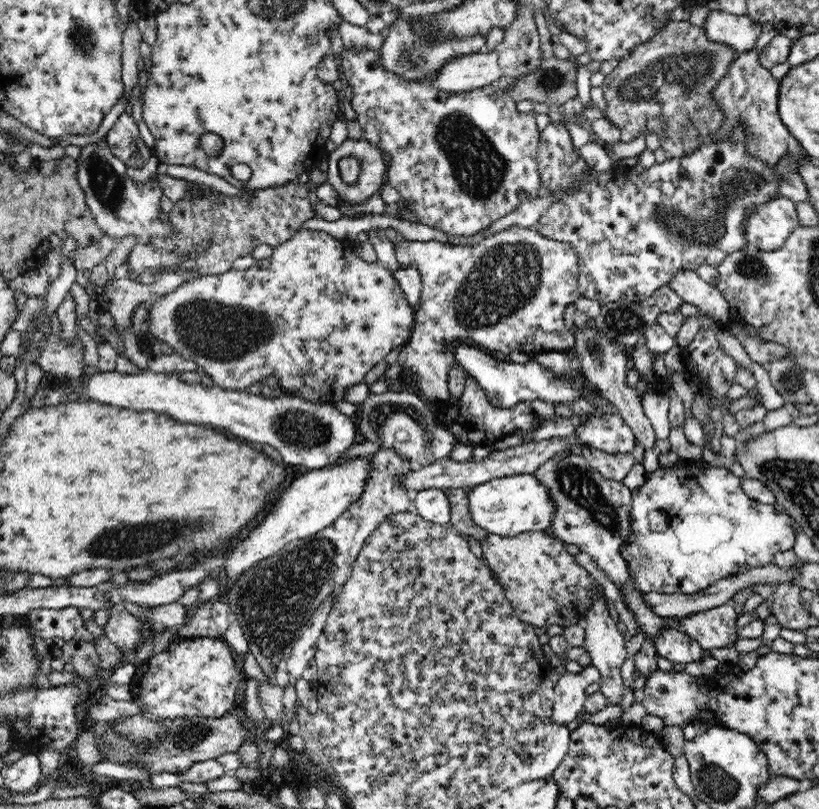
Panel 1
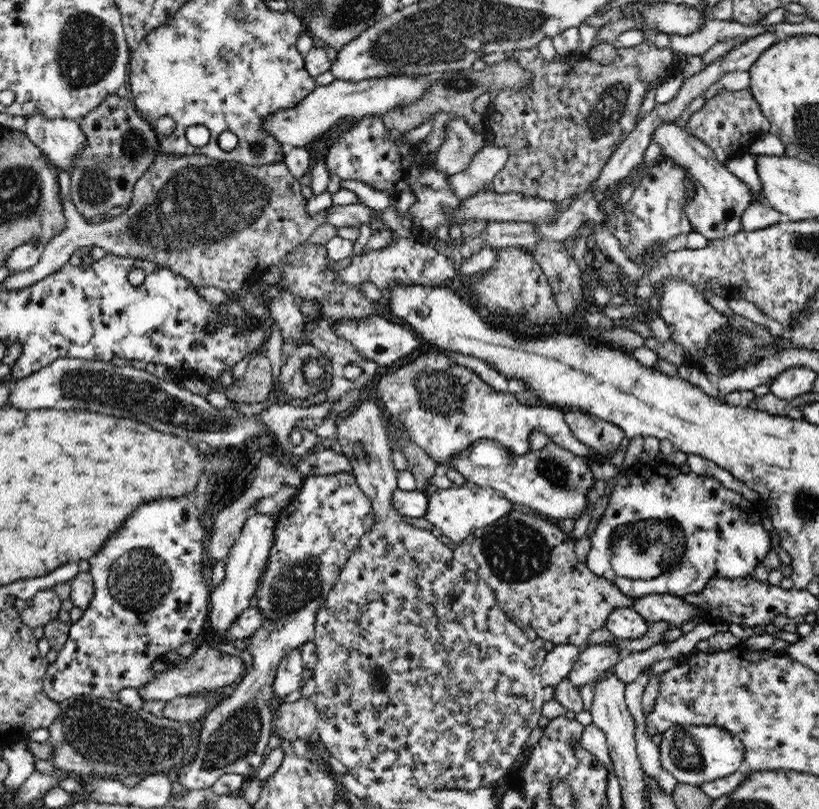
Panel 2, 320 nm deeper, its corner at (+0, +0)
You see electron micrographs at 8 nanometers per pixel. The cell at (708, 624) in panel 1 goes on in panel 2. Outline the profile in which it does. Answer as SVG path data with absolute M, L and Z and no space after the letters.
M669 594L637 597L631 607L647 622L666 621L671 627L680 627L698 617L706 620L697 606L688 604L683 597Z

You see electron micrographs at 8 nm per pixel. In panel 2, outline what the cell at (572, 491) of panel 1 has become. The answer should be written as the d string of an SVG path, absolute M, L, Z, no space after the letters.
M480 439L454 455L447 466L438 464L438 467L457 470L467 483L493 488L510 502L524 504L538 516L557 523L565 518L579 518L585 507L586 492L596 483L585 458L576 456L553 441L542 449L518 456L512 455L496 440Z

